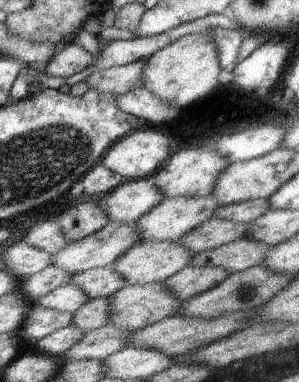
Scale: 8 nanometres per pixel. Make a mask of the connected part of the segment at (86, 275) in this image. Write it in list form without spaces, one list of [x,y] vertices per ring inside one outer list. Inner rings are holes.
[[[111,265],[106,267],[92,268],[79,274],[73,274],[70,285],[85,289],[87,297],[101,298],[110,297],[125,285],[125,279],[113,270]]]

